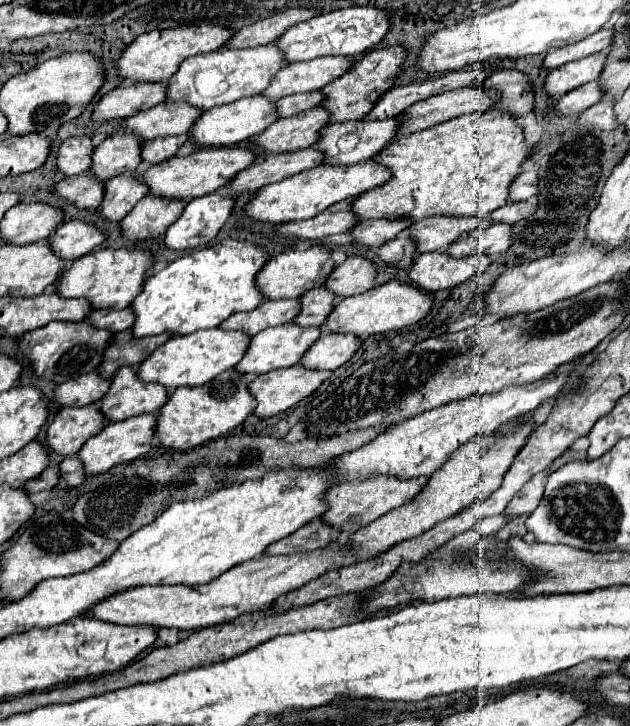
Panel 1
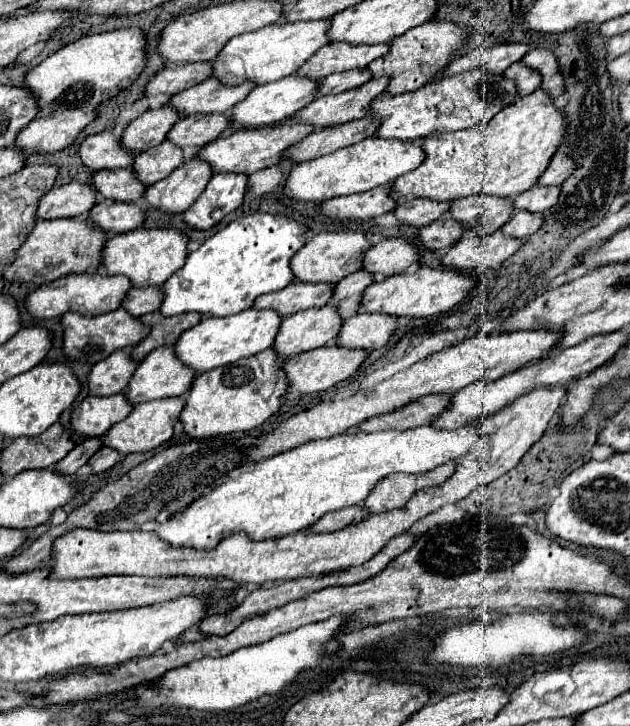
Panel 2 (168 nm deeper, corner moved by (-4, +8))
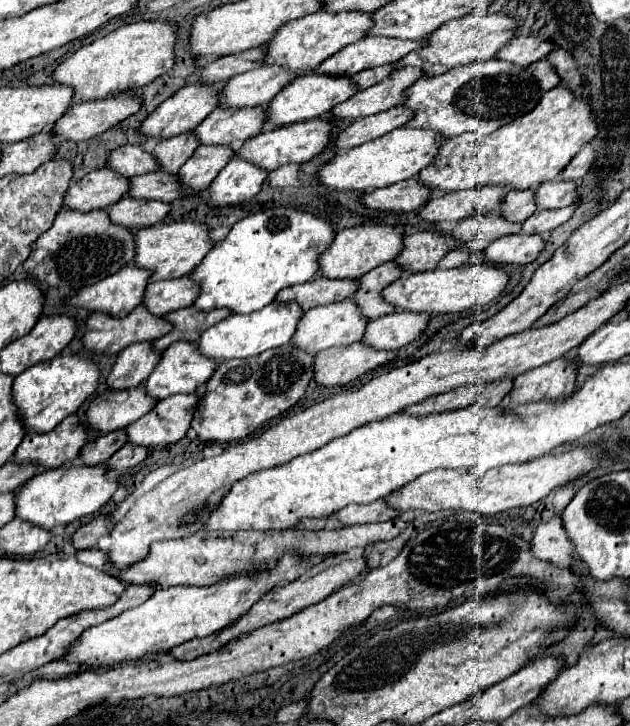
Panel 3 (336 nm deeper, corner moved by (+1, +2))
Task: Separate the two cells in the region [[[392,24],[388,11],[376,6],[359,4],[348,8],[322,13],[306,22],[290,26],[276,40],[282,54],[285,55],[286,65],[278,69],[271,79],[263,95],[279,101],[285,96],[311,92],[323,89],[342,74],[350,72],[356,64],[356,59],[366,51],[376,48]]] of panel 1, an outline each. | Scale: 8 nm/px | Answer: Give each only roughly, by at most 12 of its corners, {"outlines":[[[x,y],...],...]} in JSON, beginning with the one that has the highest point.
{"outlines":[[[359,4],[290,26],[286,63],[362,56],[392,24]],[[356,57],[286,63],[262,93],[285,96],[323,89],[350,72]]]}

